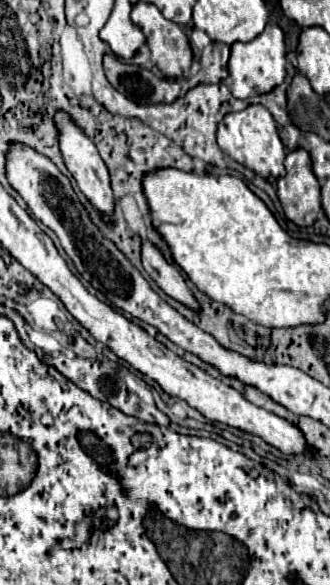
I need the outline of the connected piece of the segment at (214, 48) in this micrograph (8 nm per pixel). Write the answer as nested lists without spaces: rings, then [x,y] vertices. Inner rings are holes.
[[[211,43],[201,53],[201,69],[195,77],[177,81],[177,97],[185,95],[191,87],[199,83],[219,83],[221,79],[228,76],[228,60],[230,57],[230,46],[225,43]]]

